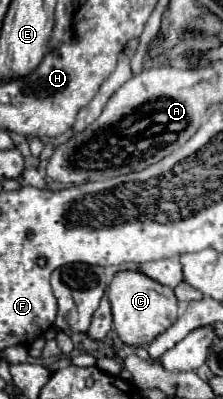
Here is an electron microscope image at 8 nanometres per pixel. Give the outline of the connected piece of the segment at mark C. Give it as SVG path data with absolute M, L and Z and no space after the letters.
M120 271L110 283L108 297L112 303L112 315L114 315L114 329L122 343L126 345L148 345L152 343L160 333L164 333L178 317L178 305L174 291L170 287L164 287L146 275L138 271Z

